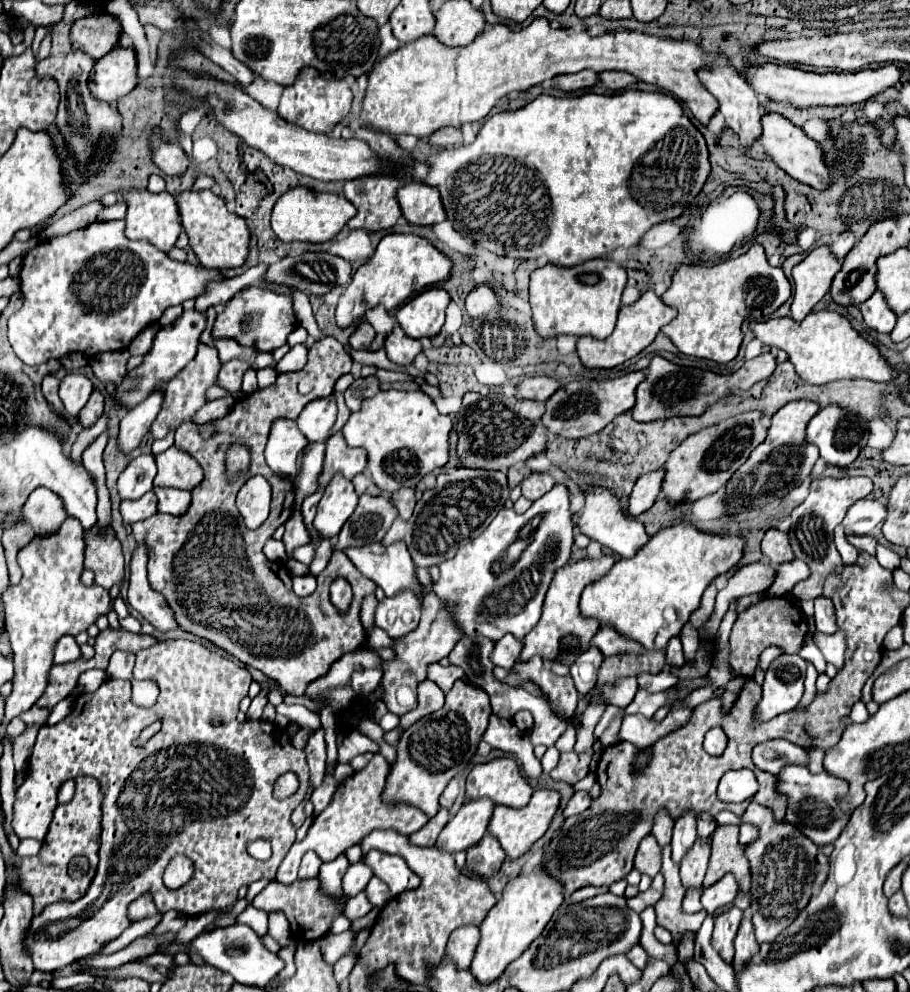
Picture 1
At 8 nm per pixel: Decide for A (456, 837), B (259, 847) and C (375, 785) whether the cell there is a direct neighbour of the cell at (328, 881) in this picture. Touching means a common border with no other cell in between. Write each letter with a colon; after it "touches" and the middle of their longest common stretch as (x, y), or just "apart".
A: apart
B: apart
C: touches (334, 858)

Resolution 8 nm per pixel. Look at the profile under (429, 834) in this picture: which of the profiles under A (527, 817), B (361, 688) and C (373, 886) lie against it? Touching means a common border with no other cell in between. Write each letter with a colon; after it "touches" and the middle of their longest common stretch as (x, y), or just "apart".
A: apart
B: apart
C: apart

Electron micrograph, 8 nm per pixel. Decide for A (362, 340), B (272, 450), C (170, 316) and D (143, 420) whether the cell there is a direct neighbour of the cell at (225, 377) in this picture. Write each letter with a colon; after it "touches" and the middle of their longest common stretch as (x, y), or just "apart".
A: apart
B: apart
C: apart
D: apart

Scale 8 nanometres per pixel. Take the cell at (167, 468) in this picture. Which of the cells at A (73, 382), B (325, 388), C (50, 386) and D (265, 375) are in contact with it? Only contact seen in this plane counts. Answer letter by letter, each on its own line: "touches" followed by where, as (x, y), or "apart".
A: apart
B: touches (195, 461)
C: apart
D: apart

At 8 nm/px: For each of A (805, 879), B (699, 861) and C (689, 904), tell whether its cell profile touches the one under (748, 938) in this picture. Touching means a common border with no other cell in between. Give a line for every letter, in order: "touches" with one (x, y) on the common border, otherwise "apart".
A: touches (753, 928)
B: apart
C: apart

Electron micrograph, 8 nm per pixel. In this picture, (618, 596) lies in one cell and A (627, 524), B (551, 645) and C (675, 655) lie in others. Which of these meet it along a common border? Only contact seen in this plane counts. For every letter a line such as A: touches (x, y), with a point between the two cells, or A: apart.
A: touches (638, 550)
B: touches (582, 591)
C: touches (669, 640)

